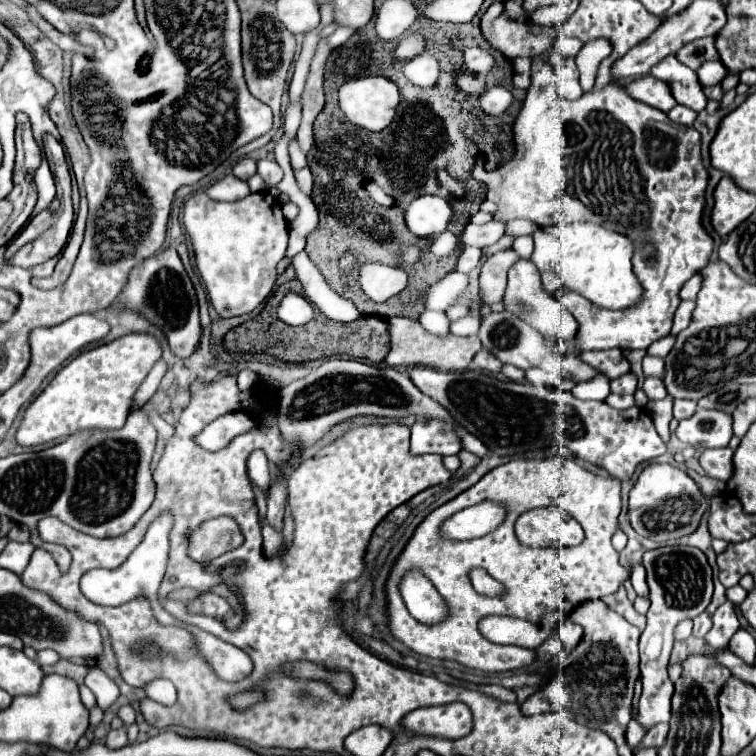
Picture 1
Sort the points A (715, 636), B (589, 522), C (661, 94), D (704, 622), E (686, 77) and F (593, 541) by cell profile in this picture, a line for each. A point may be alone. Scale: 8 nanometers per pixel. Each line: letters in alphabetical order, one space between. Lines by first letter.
A
B F
C
D
E

